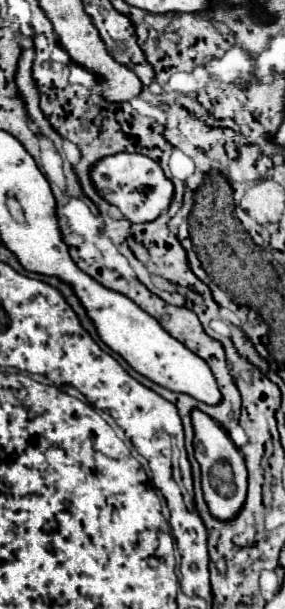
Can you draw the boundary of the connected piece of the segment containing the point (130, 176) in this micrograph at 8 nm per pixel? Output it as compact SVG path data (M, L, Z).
M120 152L114 156L106 156L90 168L90 178L96 192L110 204L118 206L130 222L152 222L154 218L158 218L160 212L168 208L174 192L172 182L164 178L158 162L142 154Z

